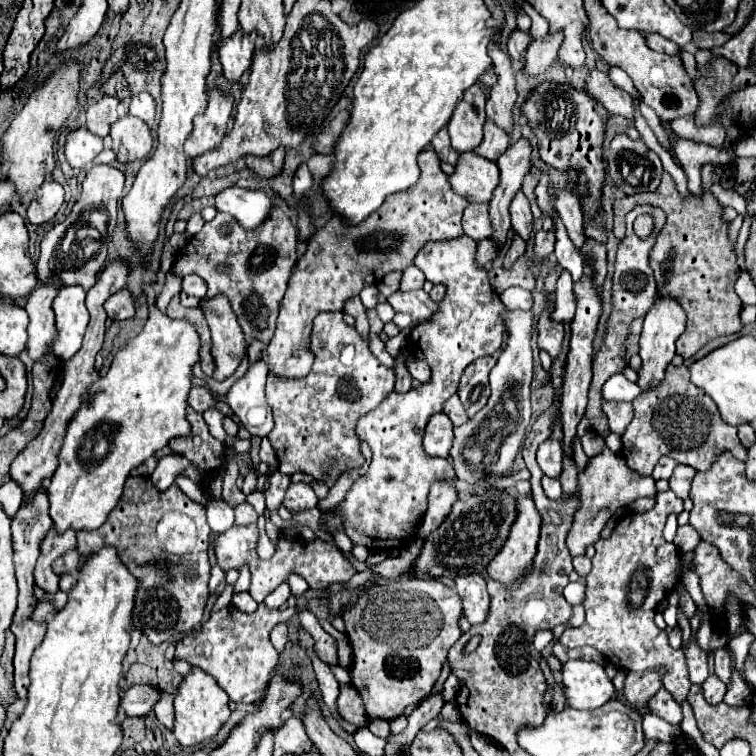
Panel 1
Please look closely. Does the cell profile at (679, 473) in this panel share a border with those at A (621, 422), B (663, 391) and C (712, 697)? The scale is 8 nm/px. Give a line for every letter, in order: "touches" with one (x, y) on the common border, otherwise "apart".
A: apart
B: touches (689, 466)
C: apart

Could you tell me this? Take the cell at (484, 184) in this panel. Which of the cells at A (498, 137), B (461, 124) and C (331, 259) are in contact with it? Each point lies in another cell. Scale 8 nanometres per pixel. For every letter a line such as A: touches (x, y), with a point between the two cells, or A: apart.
A: touches (484, 157)
B: touches (466, 152)
C: touches (455, 191)

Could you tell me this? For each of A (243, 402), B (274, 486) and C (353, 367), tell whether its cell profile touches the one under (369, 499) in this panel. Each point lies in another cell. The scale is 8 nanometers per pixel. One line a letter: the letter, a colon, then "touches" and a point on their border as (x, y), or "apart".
A: apart
B: apart
C: touches (365, 414)

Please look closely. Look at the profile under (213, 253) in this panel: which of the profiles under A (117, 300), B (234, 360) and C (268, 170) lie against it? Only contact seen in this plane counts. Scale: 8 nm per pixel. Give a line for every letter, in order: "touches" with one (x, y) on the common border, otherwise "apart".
A: apart
B: touches (233, 312)
C: apart

